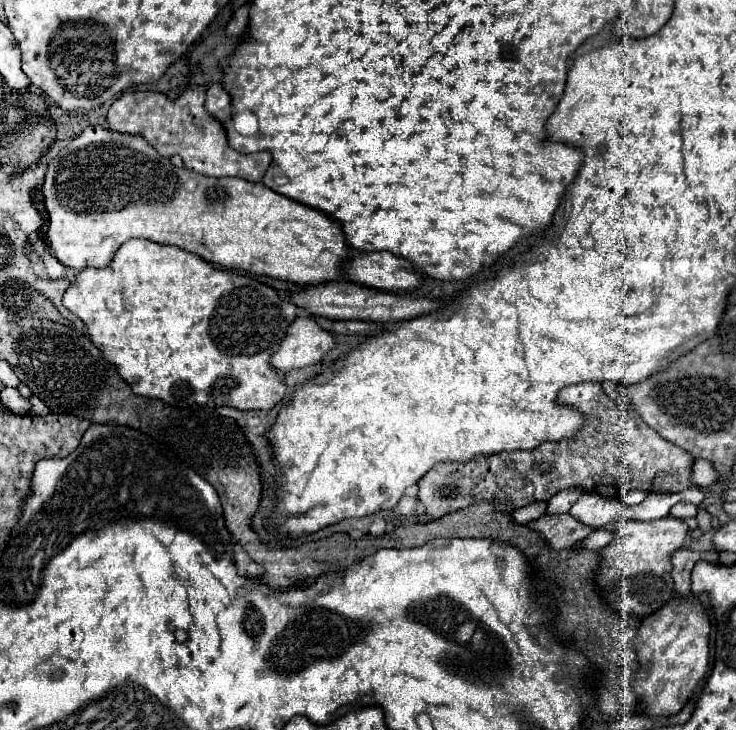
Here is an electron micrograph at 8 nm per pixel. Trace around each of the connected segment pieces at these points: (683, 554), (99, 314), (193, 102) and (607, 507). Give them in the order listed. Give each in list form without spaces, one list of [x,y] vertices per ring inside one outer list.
[[[681,549],[677,553],[673,553],[673,579],[675,579],[675,595],[687,595],[691,591],[689,587],[689,575],[691,575],[691,569],[693,565],[699,561],[699,559],[705,559],[708,563],[719,563],[718,553],[699,553],[699,551],[693,551],[693,549]]]
[[[133,239],[117,251],[117,255],[113,257],[113,261],[107,267],[79,271],[75,281],[71,283],[71,287],[63,295],[63,305],[87,325],[87,333],[89,333],[89,337],[93,337],[93,343],[97,347],[101,347],[101,351],[105,351],[105,357],[121,371],[123,379],[133,387],[133,391],[137,395],[161,399],[167,405],[175,405],[175,407],[191,407],[191,405],[221,407],[221,405],[229,405],[229,407],[237,407],[243,411],[249,411],[249,409],[269,411],[277,403],[281,403],[287,395],[287,385],[285,385],[283,377],[277,373],[277,369],[271,365],[271,357],[279,351],[279,343],[283,341],[287,327],[295,321],[299,307],[285,293],[279,293],[273,287],[259,283],[257,279],[253,279],[249,275],[239,275],[233,271],[215,269],[211,263],[201,259],[201,255],[195,255],[191,251],[185,251],[185,249],[173,247],[173,245],[159,245],[159,243],[153,243],[147,239]]]
[[[131,91],[121,95],[107,111],[107,121],[113,131],[119,133],[141,133],[161,155],[181,155],[185,167],[193,173],[207,177],[239,177],[245,181],[261,181],[271,165],[271,153],[261,151],[253,155],[241,155],[229,147],[225,131],[219,123],[213,123],[205,115],[205,97],[201,91],[183,91],[179,99],[171,101],[161,93]]]
[[[585,493],[579,497],[579,501],[569,511],[577,521],[583,521],[585,525],[591,525],[595,529],[611,525],[621,519],[625,513],[625,505],[621,499],[603,497],[599,493]]]

